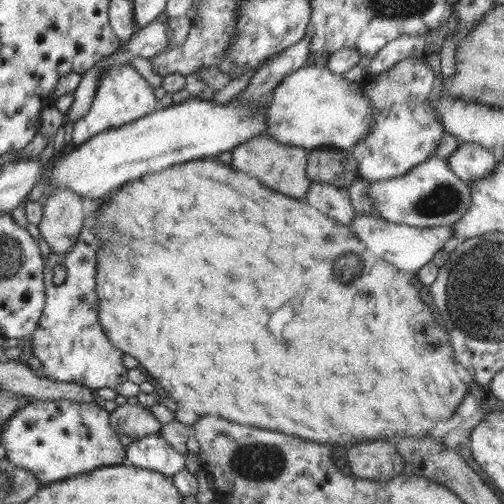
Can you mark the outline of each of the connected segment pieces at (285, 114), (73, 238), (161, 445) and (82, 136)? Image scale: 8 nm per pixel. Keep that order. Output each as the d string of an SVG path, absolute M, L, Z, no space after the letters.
M304 65L292 74L285 75L281 83L270 94L268 102L264 103L264 120L267 134L285 145L297 146L312 150L322 147L334 147L351 152L357 142L362 142L374 123L374 114L369 98L363 89L363 84L346 79L343 75L333 73L326 66Z
M67 188L47 192L42 220L37 225L52 253L66 255L76 244L84 228L86 214L82 211L82 197Z
M160 432L134 439L125 446L126 465L152 470L173 478L185 468L186 455L179 453L162 438Z
M131 64L112 65L102 71L90 112L69 127L68 140L71 146L77 146L95 134L124 126L152 114L161 104L154 96L154 88Z

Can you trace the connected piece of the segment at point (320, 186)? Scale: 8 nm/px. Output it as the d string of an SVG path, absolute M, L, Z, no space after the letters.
M313 181L304 201L322 214L350 226L355 217L355 210L346 191L347 189L334 186L332 183Z

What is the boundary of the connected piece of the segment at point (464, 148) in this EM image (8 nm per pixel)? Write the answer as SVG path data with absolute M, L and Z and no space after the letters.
M470 142L458 144L447 159L450 170L465 183L486 178L499 162L497 154L490 152L487 148Z

